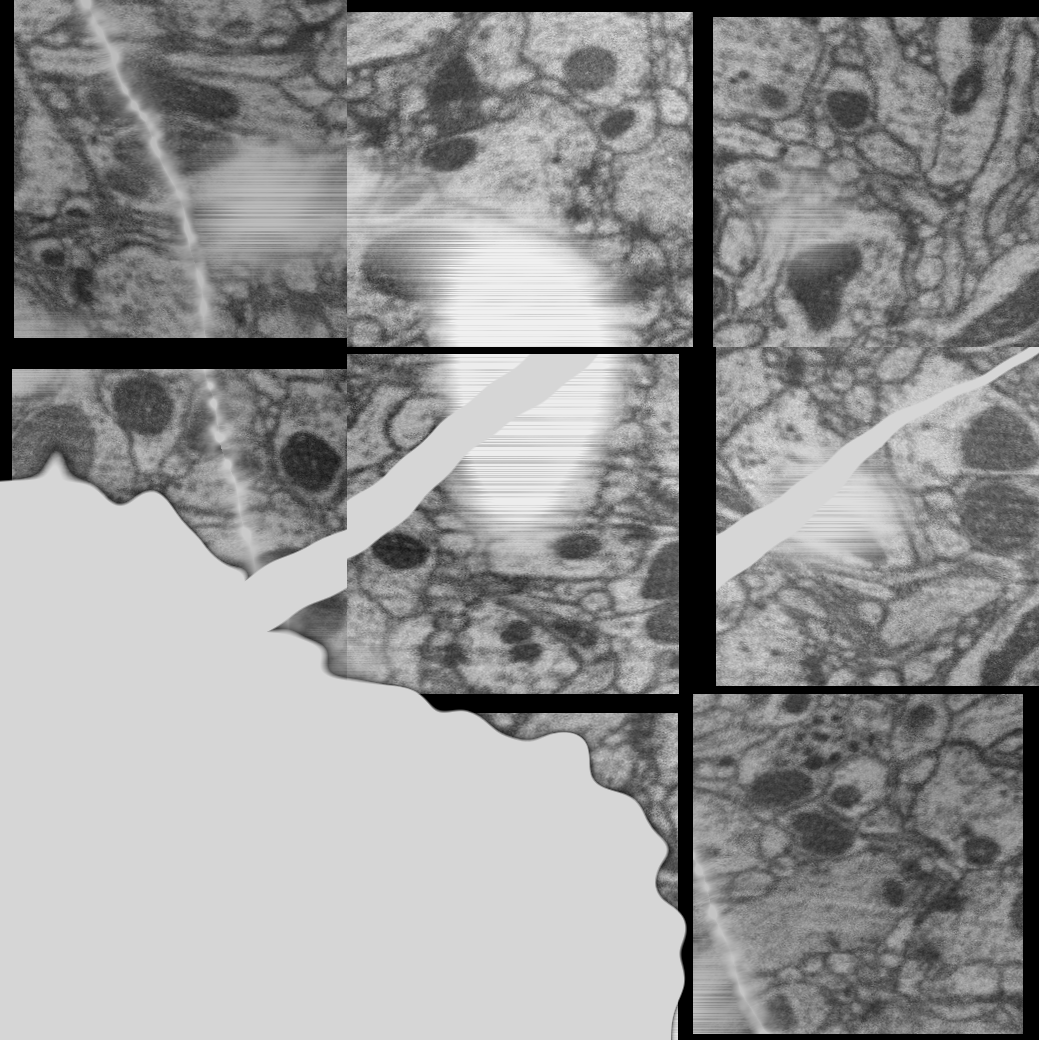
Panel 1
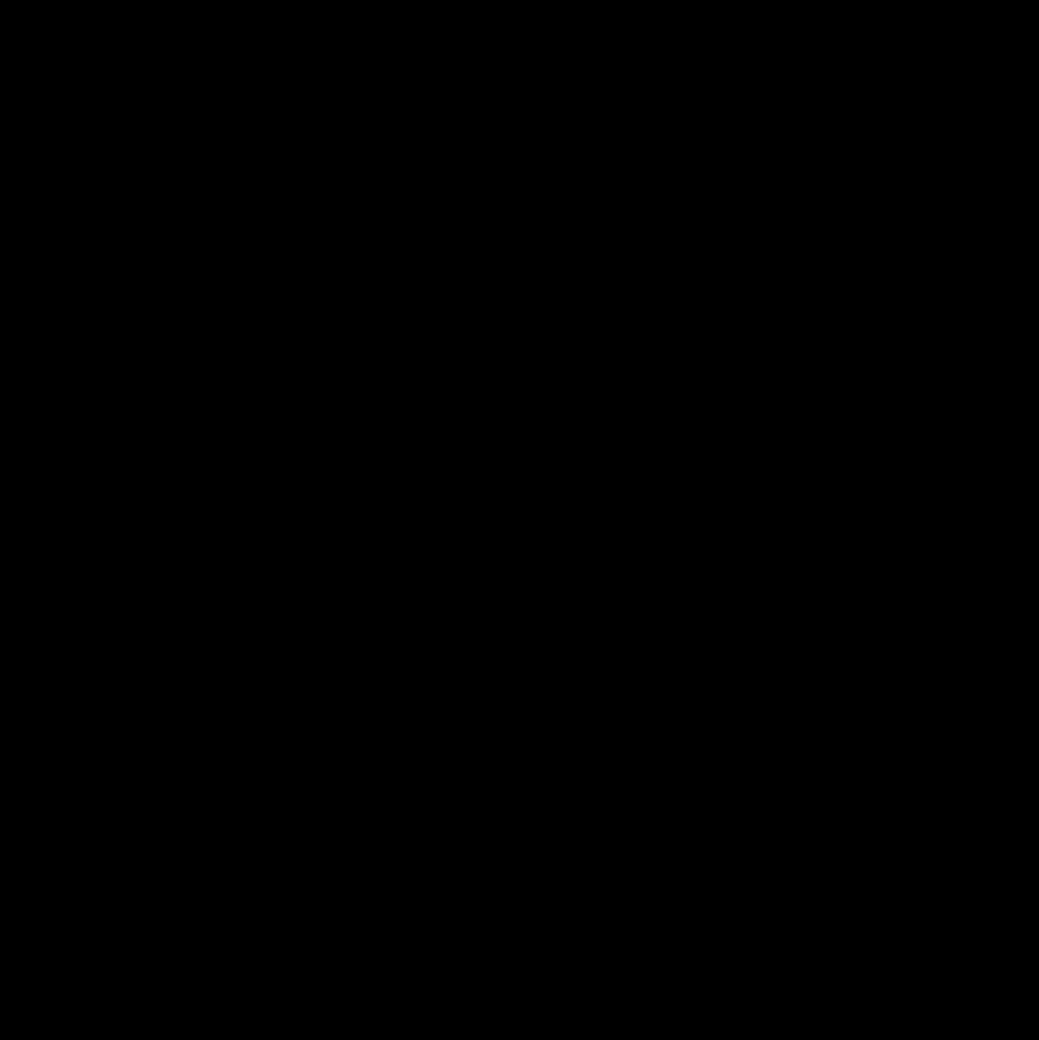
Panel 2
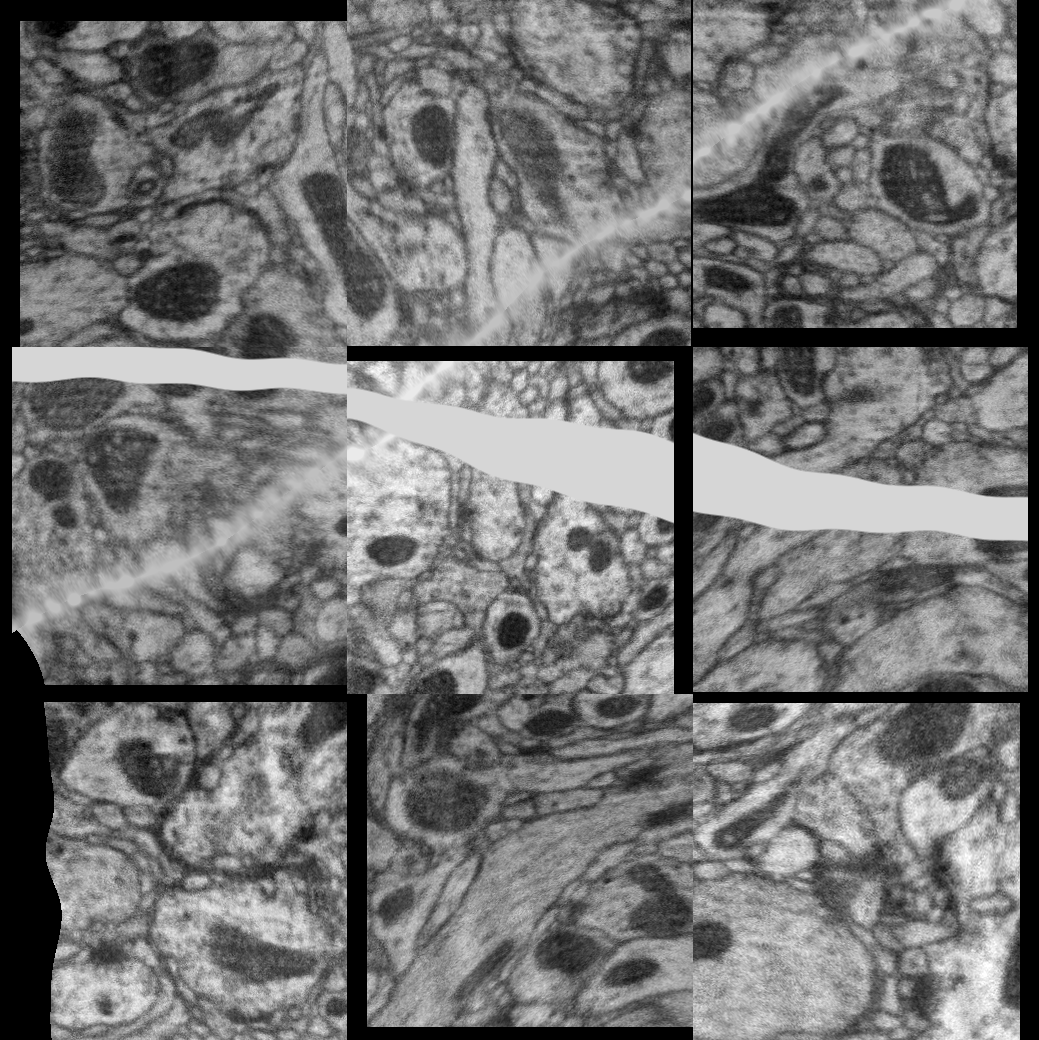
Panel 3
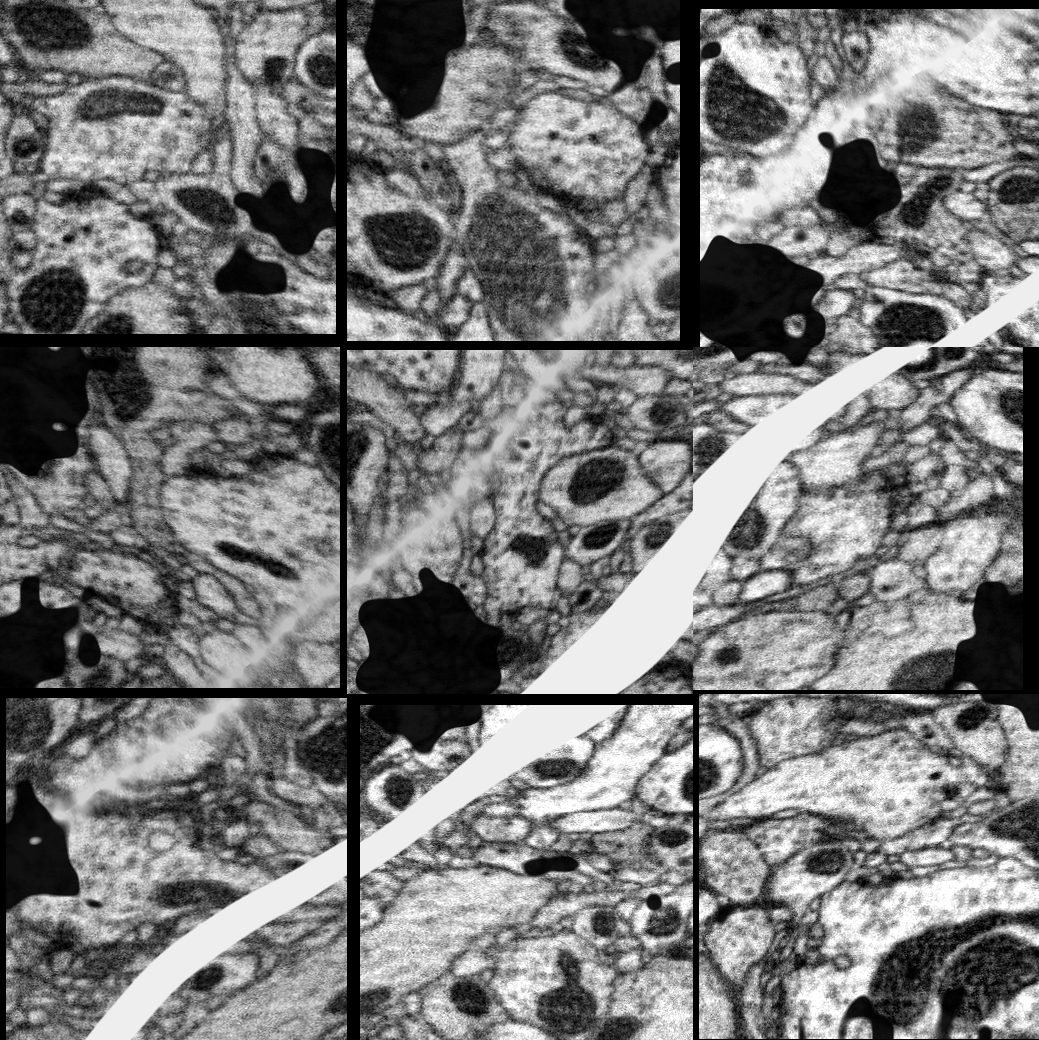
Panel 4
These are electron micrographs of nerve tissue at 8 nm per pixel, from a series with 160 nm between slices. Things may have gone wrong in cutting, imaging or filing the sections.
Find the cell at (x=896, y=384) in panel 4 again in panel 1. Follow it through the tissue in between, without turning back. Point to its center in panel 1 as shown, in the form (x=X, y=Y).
(x=876, y=146)

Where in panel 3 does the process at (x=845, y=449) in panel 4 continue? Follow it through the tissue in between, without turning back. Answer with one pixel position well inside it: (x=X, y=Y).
(x=909, y=273)

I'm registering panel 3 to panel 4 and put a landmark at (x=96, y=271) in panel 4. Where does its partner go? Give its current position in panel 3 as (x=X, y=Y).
(x=221, y=273)

